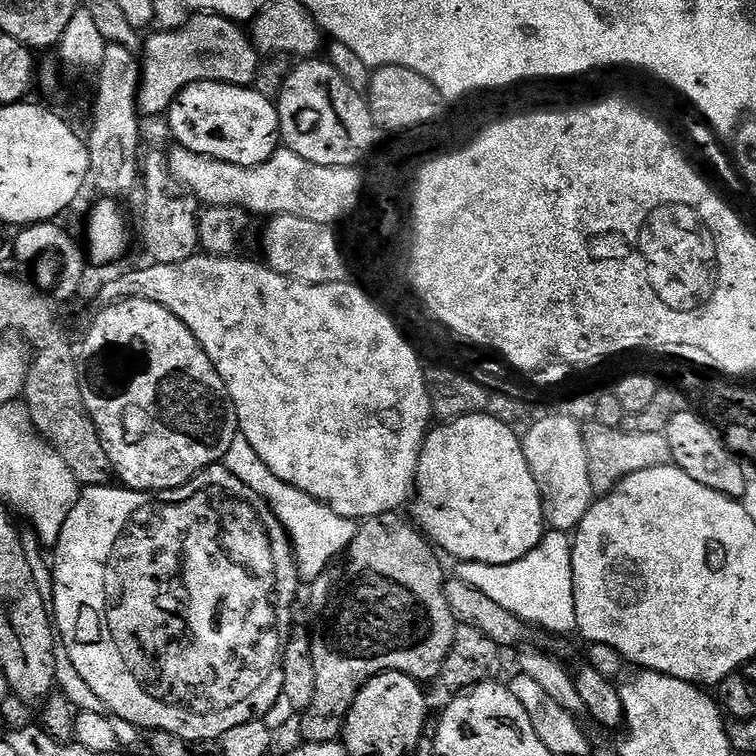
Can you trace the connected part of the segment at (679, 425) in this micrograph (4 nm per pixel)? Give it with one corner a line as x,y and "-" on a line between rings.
679,410
669,420
666,435
670,442
672,464
690,474
694,482
702,482
702,486
718,490
718,494
742,497
750,481
750,476
744,473
745,465
728,449
723,435
703,415
693,412

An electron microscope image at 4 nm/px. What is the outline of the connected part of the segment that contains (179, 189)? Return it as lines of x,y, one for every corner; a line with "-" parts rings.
162,151
152,152
143,157
142,160
142,192
144,188
144,217
138,224
138,232
144,235
144,248
148,251
147,259
158,264
177,264
186,262
186,258
197,255
200,248
200,214
201,205
195,196
178,182
170,166
168,157

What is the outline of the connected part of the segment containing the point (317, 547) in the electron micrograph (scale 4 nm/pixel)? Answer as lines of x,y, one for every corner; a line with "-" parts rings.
237,434
234,442
230,442
230,450
226,450
222,463
230,470
230,474
234,474
234,478
250,486
253,496
261,496
272,507
272,513
278,518
278,522
282,522
286,535
292,539
292,547
296,553
294,568
295,571
300,571
302,579
309,582
321,579
336,554
345,553
354,542
357,521
334,514
334,510
310,498
310,494
278,478
278,474
274,474
274,470
270,470
270,466
262,462
254,446
250,446
244,436

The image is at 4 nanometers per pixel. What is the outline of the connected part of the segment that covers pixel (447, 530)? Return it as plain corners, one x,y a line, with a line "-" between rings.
481,414
479,416
463,416
457,420
449,420
441,423
441,428
433,427
424,440
424,448
420,451
418,462
418,474
416,475
416,487
414,489
414,505
416,504
415,523
421,532
445,557
453,556
456,562
467,562
473,566
510,566
518,562
530,550
534,550
540,544
540,540
546,534
544,511
542,510
542,498
538,490
538,482
534,482
534,474
526,462
524,445
521,437
508,424
503,424
496,414

